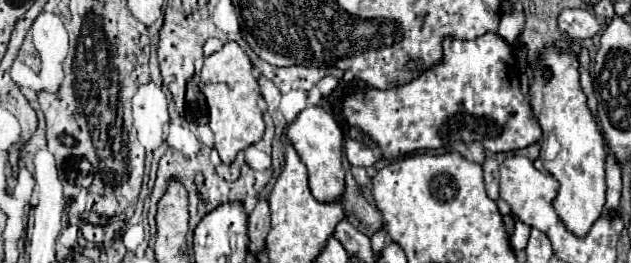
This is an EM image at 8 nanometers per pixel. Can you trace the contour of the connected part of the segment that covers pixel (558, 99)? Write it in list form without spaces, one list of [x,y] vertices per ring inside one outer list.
[[[547,48],[535,62],[531,108],[541,124],[543,138],[555,134],[559,142],[559,154],[553,160],[541,156],[545,170],[559,182],[553,200],[555,212],[569,232],[585,236],[595,220],[599,220],[605,206],[605,146],[597,120],[587,108],[587,98],[579,84],[579,62],[571,50],[557,52],[555,48]]]

